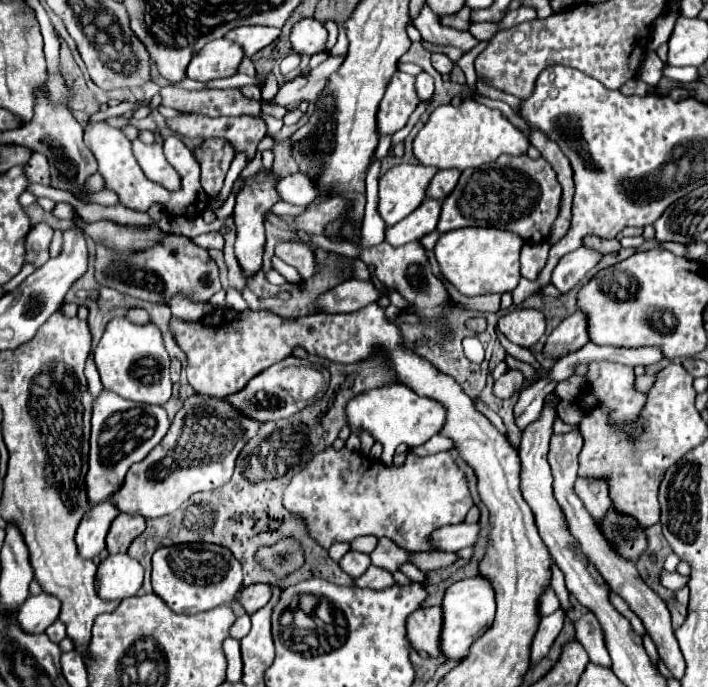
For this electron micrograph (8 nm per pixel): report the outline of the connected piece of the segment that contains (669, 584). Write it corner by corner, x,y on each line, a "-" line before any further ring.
666,569
660,571
660,585
666,587
666,589
670,589
670,591
676,591
676,589
684,587
686,583
688,583
688,577
678,575
676,571
674,571
674,573
670,573
670,571
666,571

